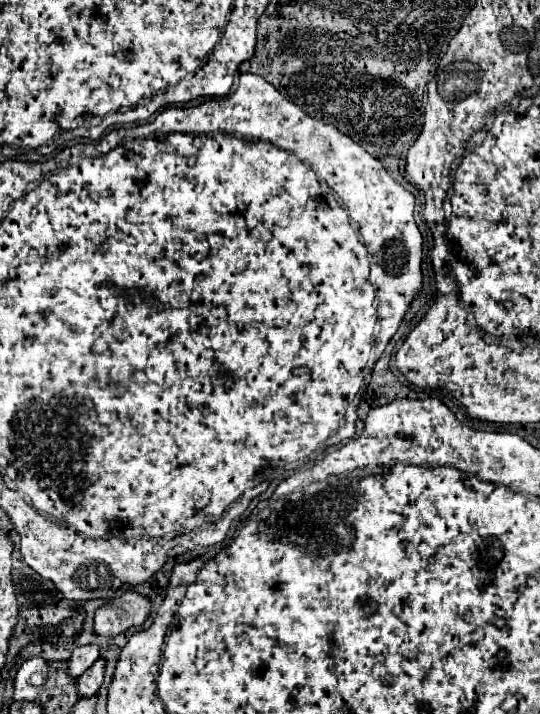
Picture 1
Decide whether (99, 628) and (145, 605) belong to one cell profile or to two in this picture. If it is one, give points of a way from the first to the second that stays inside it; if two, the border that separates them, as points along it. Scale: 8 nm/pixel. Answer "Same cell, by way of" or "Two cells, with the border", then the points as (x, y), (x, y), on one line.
Same cell, by way of (109, 612)

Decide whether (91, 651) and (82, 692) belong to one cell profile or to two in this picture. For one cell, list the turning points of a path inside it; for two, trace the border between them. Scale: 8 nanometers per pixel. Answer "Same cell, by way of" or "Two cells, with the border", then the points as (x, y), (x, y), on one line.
Two cells, with the border (76, 679), (79, 678), (79, 676), (82, 676), (100, 657)

